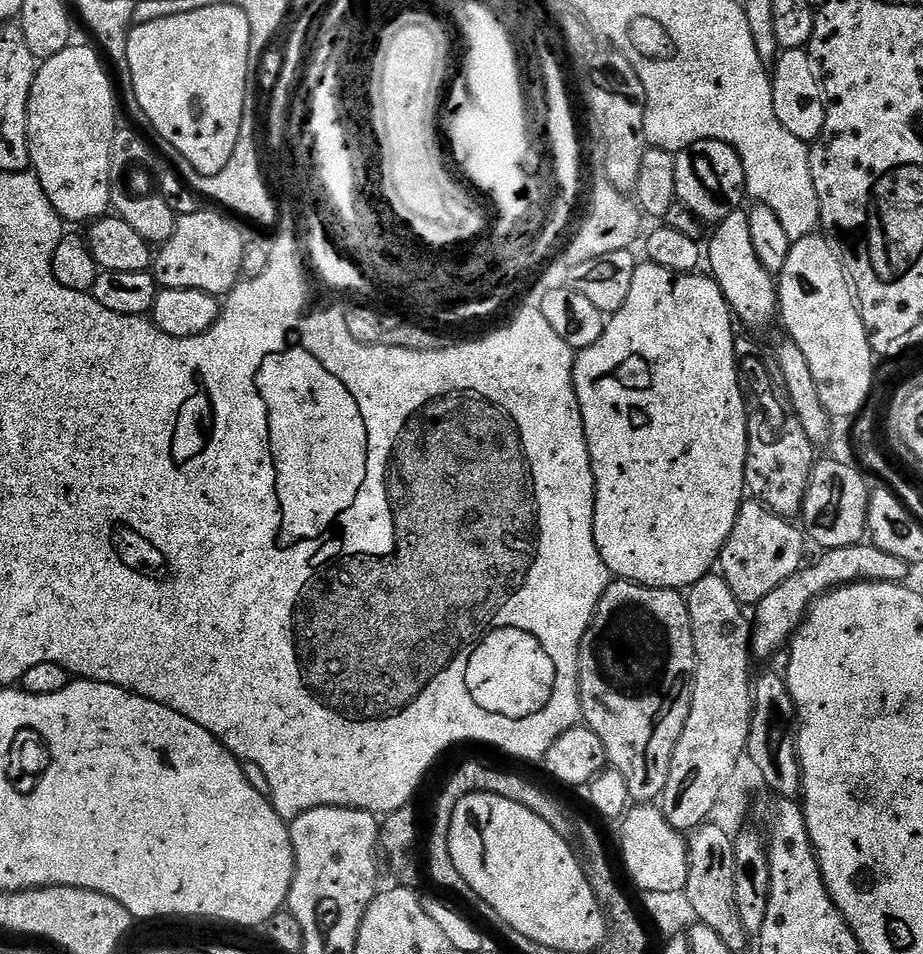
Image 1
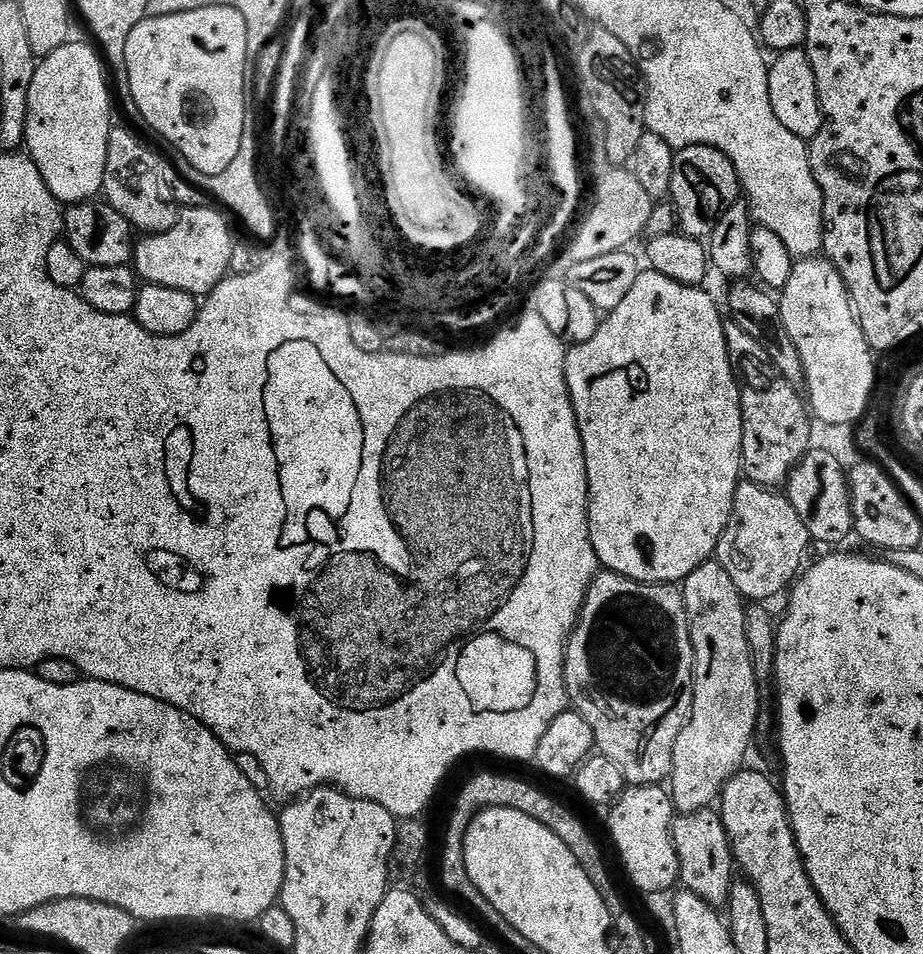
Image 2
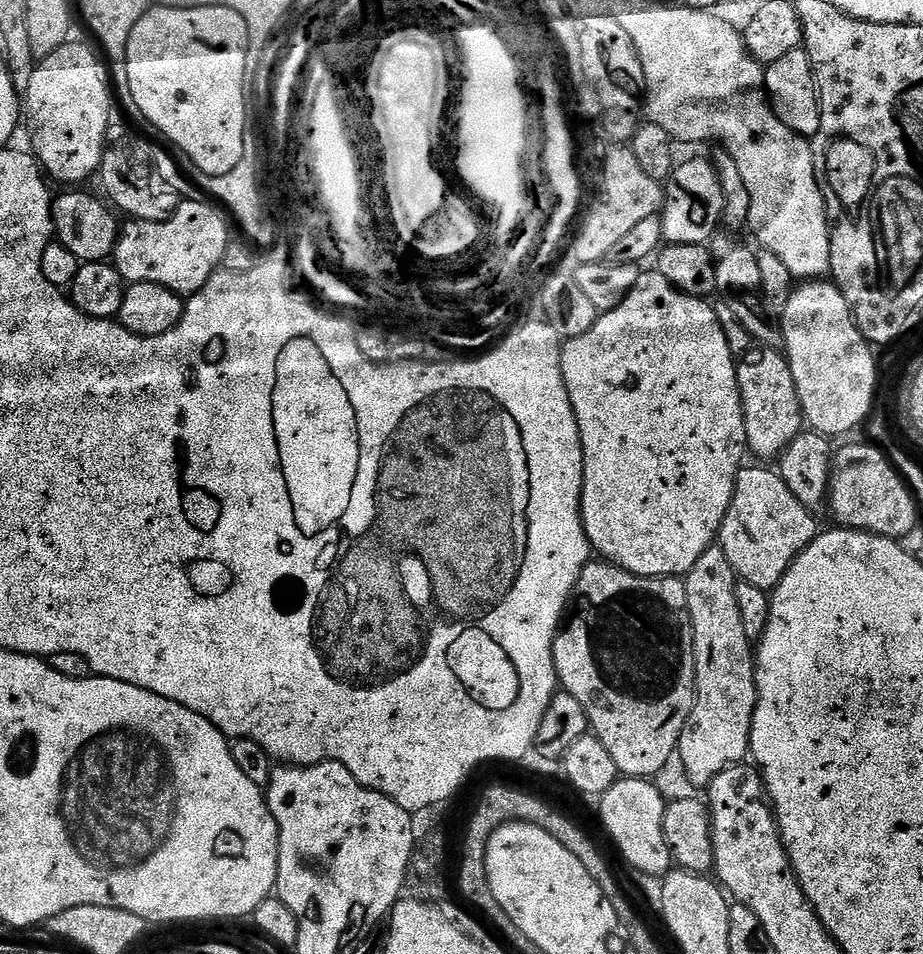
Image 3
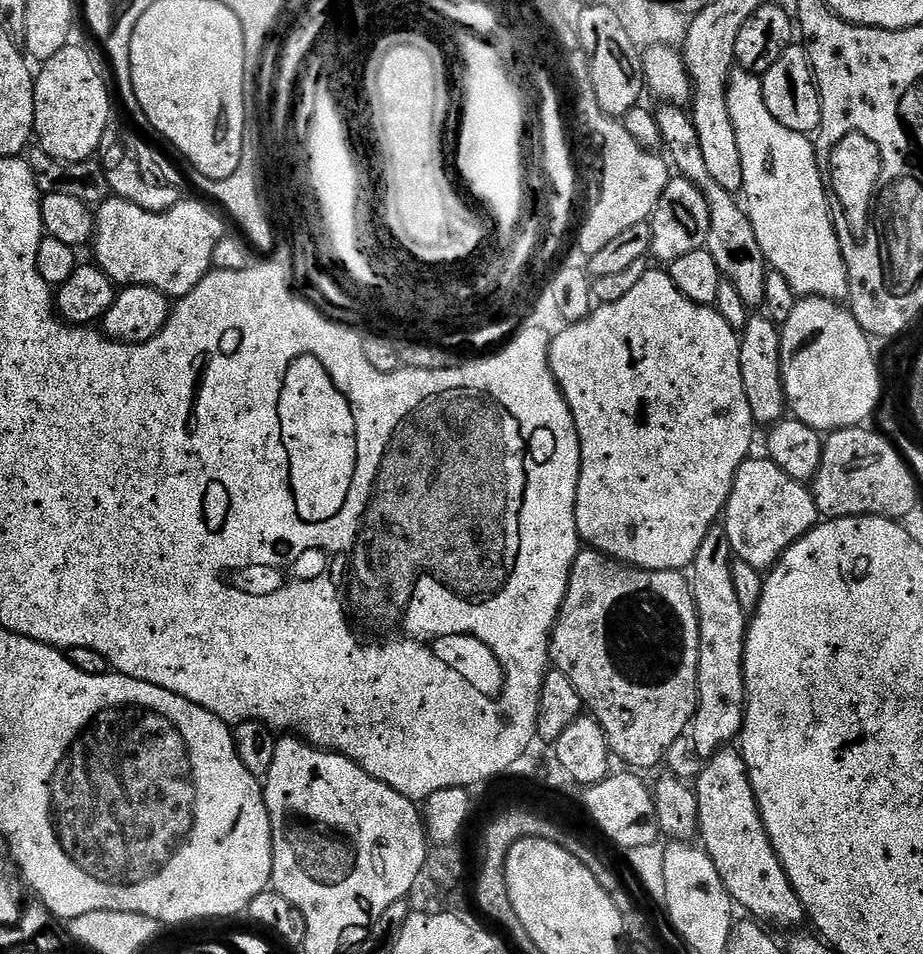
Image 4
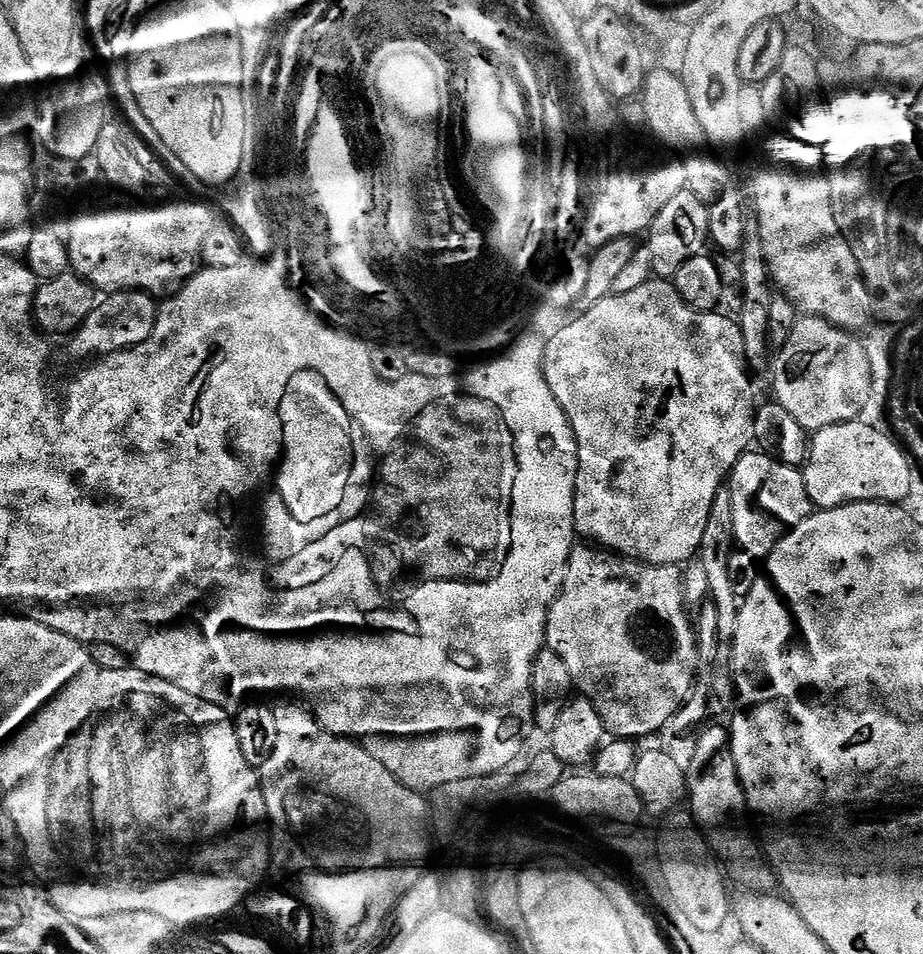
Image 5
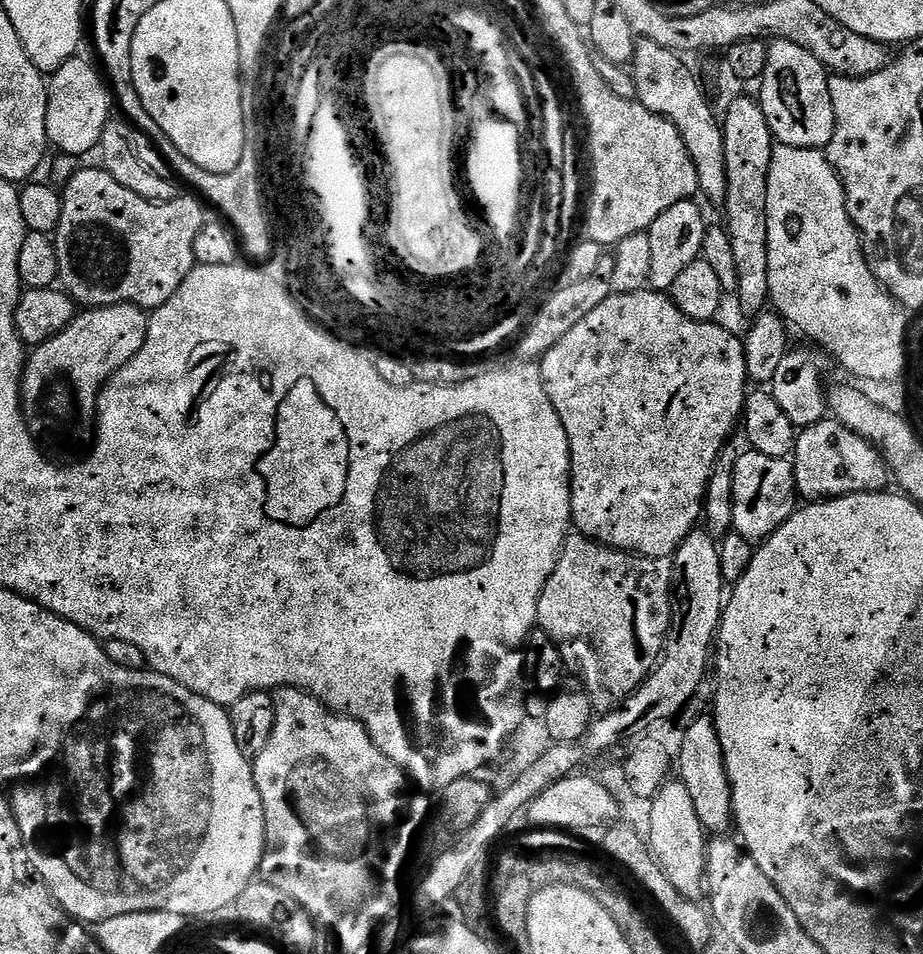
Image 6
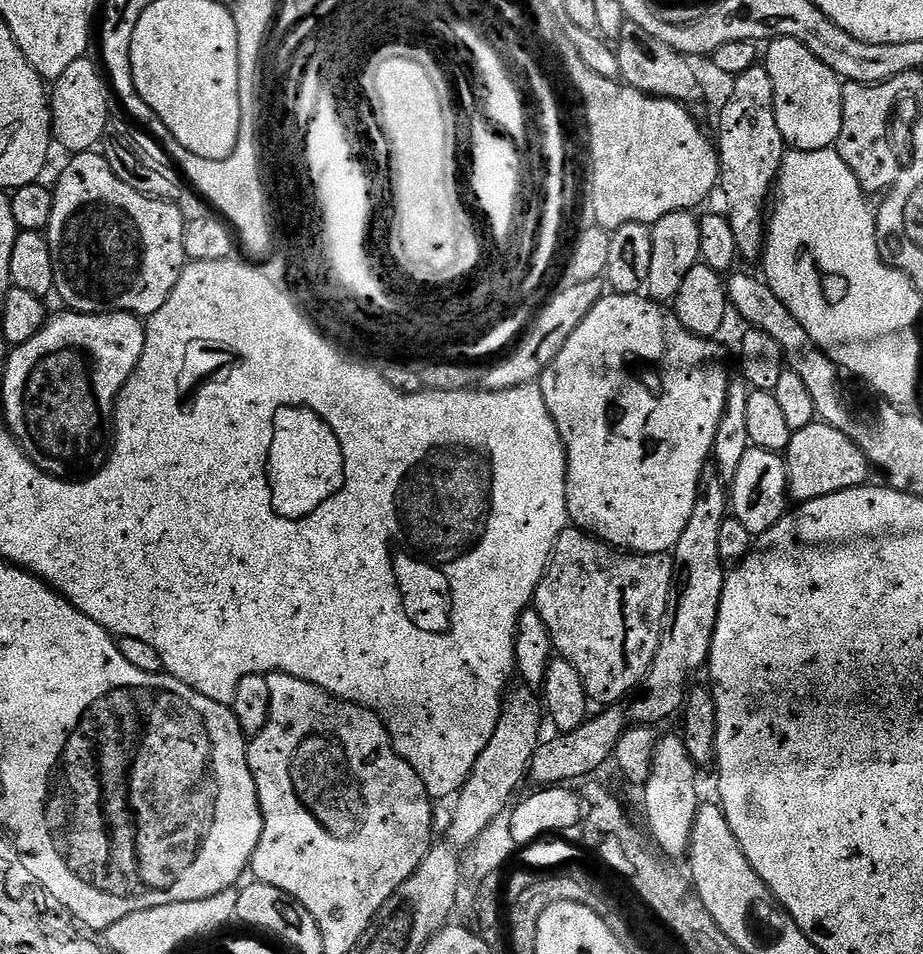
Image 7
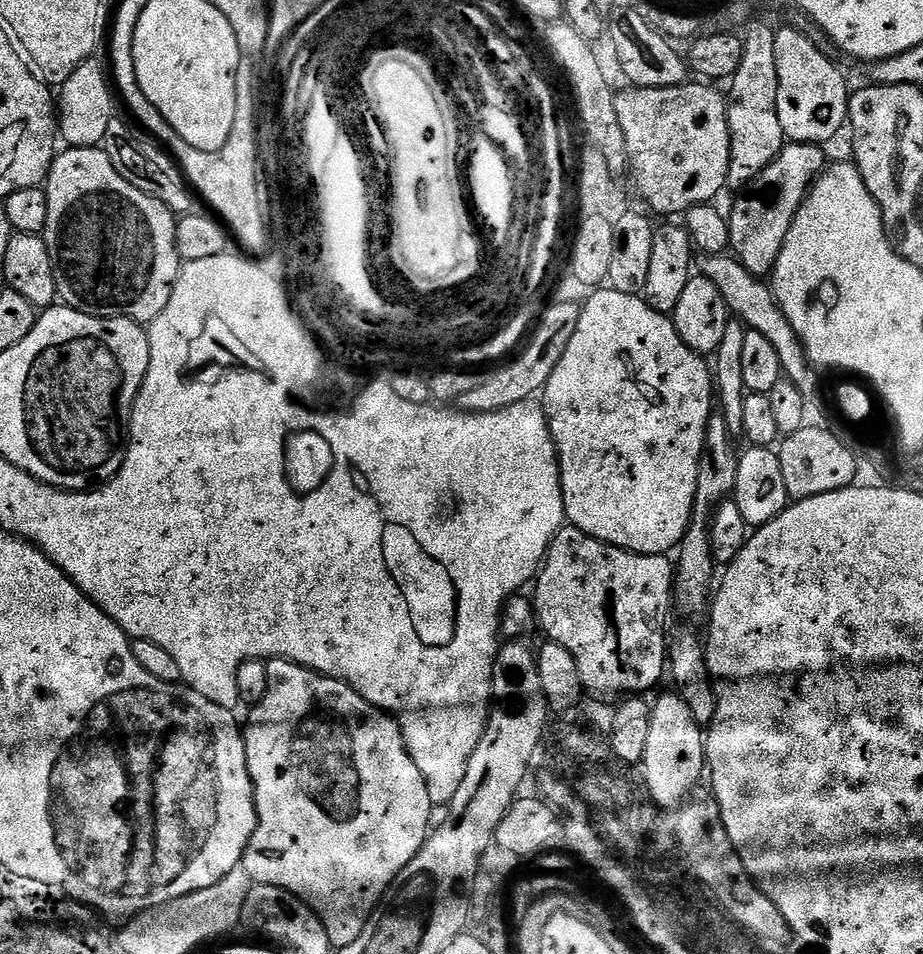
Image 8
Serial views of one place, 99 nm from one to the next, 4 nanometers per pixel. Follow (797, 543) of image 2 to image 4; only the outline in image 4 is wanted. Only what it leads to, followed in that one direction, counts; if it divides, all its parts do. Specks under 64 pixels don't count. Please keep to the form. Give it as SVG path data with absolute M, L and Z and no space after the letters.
M749 458L745 460L734 478L728 505L722 513L722 527L726 530L726 538L730 538L733 557L742 562L750 562L750 566L754 566L759 572L767 573L775 568L784 556L785 550L803 538L811 528L816 527L820 519L821 514L816 508L816 499L812 497L811 487L807 483L790 478L786 470L779 468L770 459Z

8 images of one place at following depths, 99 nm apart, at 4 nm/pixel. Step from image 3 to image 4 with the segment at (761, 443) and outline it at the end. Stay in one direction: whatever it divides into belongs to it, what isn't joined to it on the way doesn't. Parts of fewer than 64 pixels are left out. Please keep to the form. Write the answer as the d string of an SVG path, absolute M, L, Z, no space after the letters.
M749 315L740 337L740 365L742 366L742 386L746 390L746 402L750 402L750 414L757 425L771 426L785 419L784 379L780 373L781 325L771 315Z

